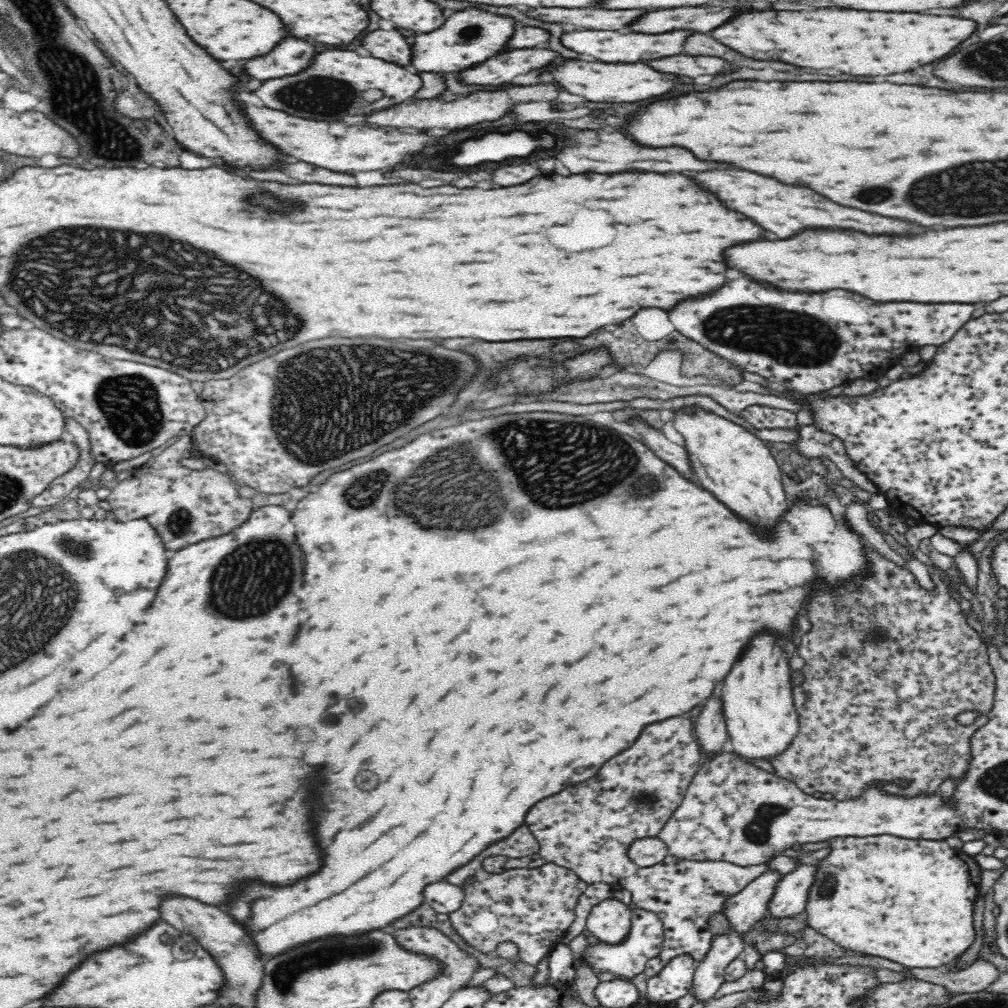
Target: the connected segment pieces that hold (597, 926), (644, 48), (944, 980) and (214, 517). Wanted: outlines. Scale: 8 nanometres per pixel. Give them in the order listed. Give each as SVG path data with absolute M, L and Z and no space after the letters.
M606 898L598 902L586 918L586 930L606 944L616 944L624 940L624 936L630 932L630 926L632 910L618 898Z
M572 30L560 36L562 46L578 54L594 56L600 62L640 62L662 56L674 56L682 52L682 42L690 32L668 32L668 34L618 34L618 32L594 32L594 30Z
M978 960L970 968L960 970L960 972L948 972L942 968L914 968L910 972L910 976L920 982L942 986L942 990L946 990L946 994L962 996L962 994L984 992L988 988L988 984L992 984L994 978L1000 974L998 974L996 966L992 966L990 962Z
M188 432L154 456L146 466L132 472L120 470L118 484L108 496L108 508L116 520L130 522L144 518L158 532L166 552L178 552L186 544L198 544L202 540L232 534L256 510L250 498L238 494L240 486L234 484L228 474L212 468L190 470L182 466L180 460L190 456L192 446L192 432Z

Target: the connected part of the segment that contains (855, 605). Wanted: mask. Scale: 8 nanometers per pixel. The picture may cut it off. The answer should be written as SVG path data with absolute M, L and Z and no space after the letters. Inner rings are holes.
M864 546L864 558L866 558L866 566L868 566L864 576L854 574L840 584L828 584L824 578L818 578L812 582L812 586L808 586L808 592L806 592L806 598L802 600L802 606L804 606L804 616L812 622L812 630L808 634L800 636L798 654L800 654L800 658L804 658L804 668L800 670L802 682L794 686L794 704L796 704L796 710L800 716L800 728L798 728L796 738L792 738L790 746L784 752L780 752L778 756L768 758L768 762L772 764L774 774L778 774L780 778L796 782L798 788L810 796L814 792L822 792L822 794L830 792L836 800L844 802L848 798L860 796L870 782L884 782L884 786L882 786L884 792L898 794L898 796L936 794L936 788L944 778L952 776L956 782L958 778L962 778L966 774L968 762L972 760L970 738L990 718L990 710L994 706L996 674L994 674L994 668L990 664L988 644L984 642L984 638L980 638L980 632L976 632L974 628L968 626L966 616L960 610L960 602L956 602L956 598L952 598L950 590L942 584L942 580L932 570L930 570L930 576L932 576L936 586L934 586L934 590L926 590L918 584L916 576L906 566L898 566L890 558L882 556L876 548ZM964 712L976 712L978 718L972 724L964 726L956 720Z

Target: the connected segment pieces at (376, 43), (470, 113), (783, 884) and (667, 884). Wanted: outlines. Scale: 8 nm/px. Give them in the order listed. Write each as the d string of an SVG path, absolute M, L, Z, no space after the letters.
M372 30L362 38L362 46L370 52L370 56L396 62L400 66L408 64L410 58L410 46L396 30Z
M544 84L544 86L520 86L520 88L512 88L512 90L504 90L504 92L478 92L472 94L456 104L440 104L440 102L432 102L432 100L420 100L414 102L410 106L400 106L388 112L380 112L380 114L372 114L368 118L368 122L378 124L378 126L394 126L394 128L418 128L418 130L426 130L426 128L460 128L460 126L468 126L468 124L478 124L484 120L496 120L500 116L504 116L506 106L510 106L512 102L518 100L556 100L556 86L552 84Z
M800 864L800 868L796 868L794 872L782 876L782 880L776 884L772 900L768 902L768 916L784 920L804 912L814 874L816 874L816 866Z
M668 718L664 722L656 722L652 726L646 726L636 740L636 744L610 762L606 762L594 778L588 778L576 786L570 786L568 790L562 790L560 794L546 798L544 802L538 802L538 806L532 806L526 816L526 826L532 830L540 844L540 856L550 864L564 866L568 870L574 870L582 880L588 884L592 882L608 882L614 890L628 890L632 894L632 900L638 908L646 908L654 912L662 924L664 924L664 946L658 958L652 958L646 964L644 978L650 982L656 978L672 958L678 958L682 954L690 954L696 962L700 962L708 948L710 940L714 938L708 932L708 918L714 912L722 912L722 902L744 890L750 882L754 882L758 876L766 874L770 868L768 864L758 866L738 866L724 860L704 860L704 862L682 862L680 858L668 856L660 866L648 866L640 868L634 864L628 856L628 846L636 838L656 838L658 832L664 828L664 824L672 818L672 812L680 806L682 798L688 792L688 786L692 784L696 772L702 768L700 758L700 744L698 738L692 734L692 724L688 718Z

